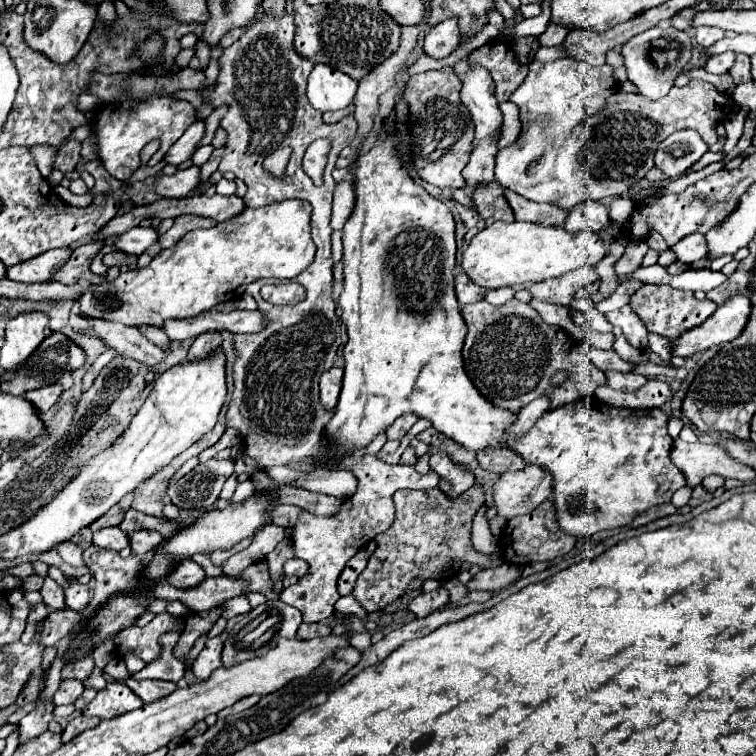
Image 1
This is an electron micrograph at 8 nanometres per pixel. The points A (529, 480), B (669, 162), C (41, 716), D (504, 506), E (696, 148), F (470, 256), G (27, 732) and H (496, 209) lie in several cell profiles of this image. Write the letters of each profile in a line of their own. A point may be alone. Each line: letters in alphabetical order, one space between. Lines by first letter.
A D
B E
C G
F
H

